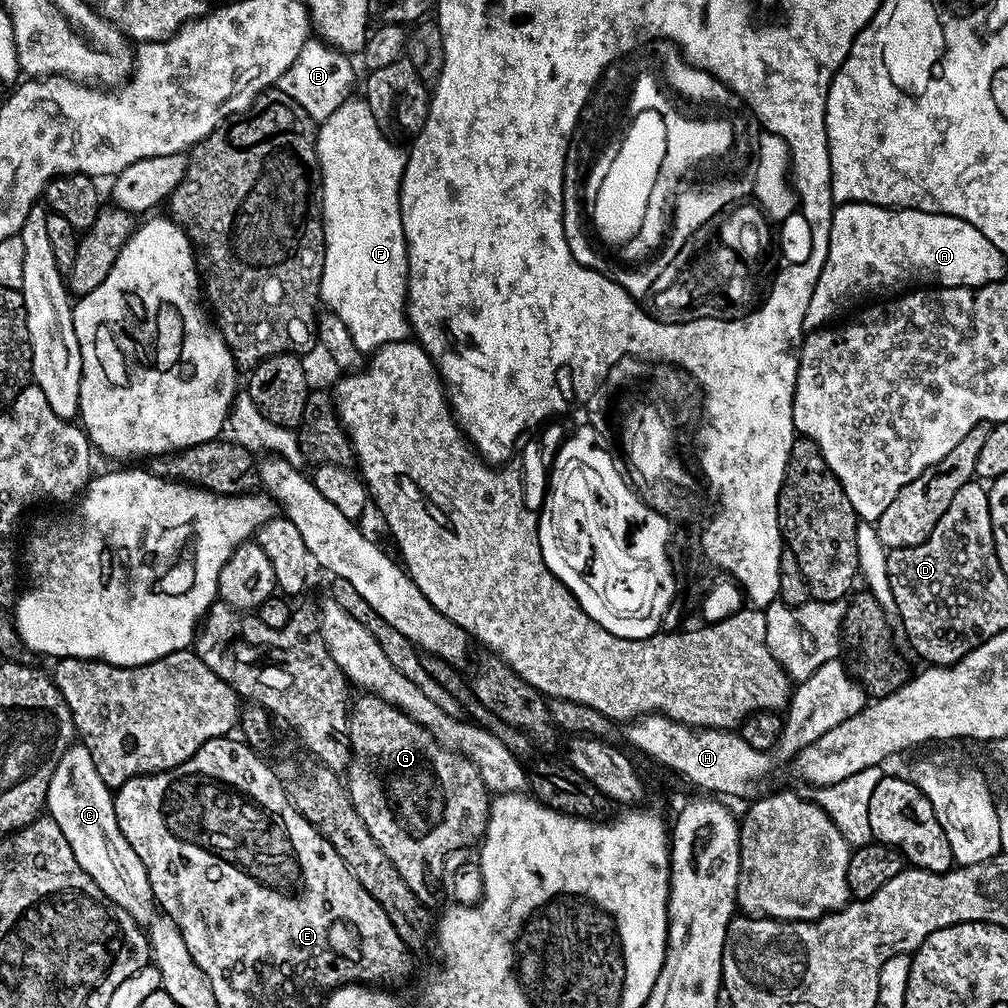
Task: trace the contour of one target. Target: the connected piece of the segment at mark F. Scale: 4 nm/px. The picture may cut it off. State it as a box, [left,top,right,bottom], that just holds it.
[316,99,409,354]

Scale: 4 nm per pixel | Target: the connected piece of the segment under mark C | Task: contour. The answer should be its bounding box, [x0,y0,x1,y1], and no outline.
[47,743,154,925]

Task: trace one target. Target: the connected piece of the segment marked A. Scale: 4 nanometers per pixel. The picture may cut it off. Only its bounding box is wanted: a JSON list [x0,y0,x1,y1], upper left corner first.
[804,202,1006,330]

